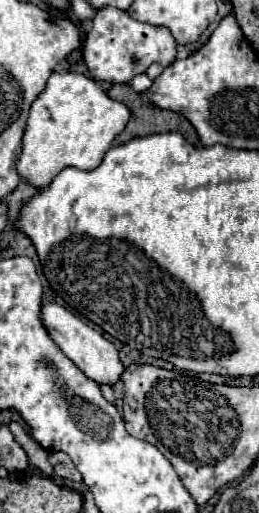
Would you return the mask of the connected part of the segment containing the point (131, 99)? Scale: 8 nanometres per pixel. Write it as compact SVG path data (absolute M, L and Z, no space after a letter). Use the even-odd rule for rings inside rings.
M113 85L107 91L107 95L111 99L117 99L117 101L125 103L131 111L131 121L117 135L117 143L127 143L135 137L145 137L145 135L153 135L153 133L175 131L175 133L181 133L191 145L199 145L199 137L197 137L193 125L183 115L145 103L133 91L131 85Z

